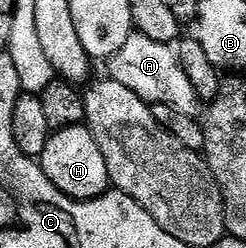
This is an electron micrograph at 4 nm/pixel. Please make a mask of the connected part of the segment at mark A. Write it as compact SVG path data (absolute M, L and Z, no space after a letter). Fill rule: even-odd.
M134 31L127 38L127 42L123 42L119 53L120 60L121 84L127 86L127 90L134 92L146 104L150 106L166 104L179 110L179 114L192 117L196 117L202 111L203 102L195 94L195 86L191 86L187 74L183 74L183 66L179 62L176 51L170 45L163 42L151 42L151 38L147 38L142 32Z

